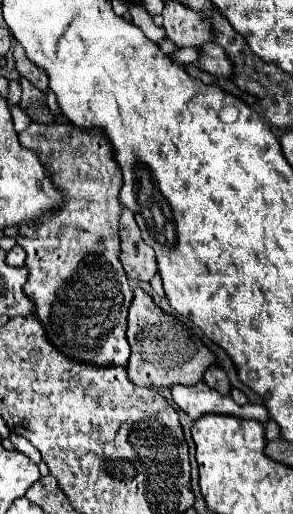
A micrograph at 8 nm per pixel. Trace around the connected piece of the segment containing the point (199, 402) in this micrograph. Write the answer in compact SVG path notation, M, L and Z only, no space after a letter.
M197 382L195 386L173 386L171 388L173 402L191 418L197 420L205 414L229 414L237 418L267 422L267 410L261 404L237 406L231 396L223 396L217 390L205 386L205 382Z

